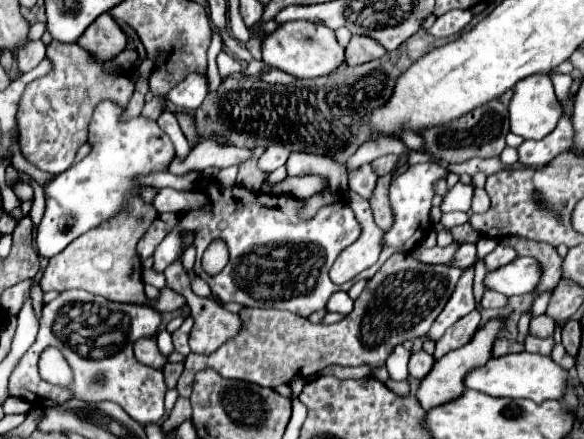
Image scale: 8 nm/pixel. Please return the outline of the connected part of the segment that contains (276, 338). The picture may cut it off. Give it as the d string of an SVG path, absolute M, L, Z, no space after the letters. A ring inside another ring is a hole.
M395 253L385 261L377 275L369 279L363 293L355 299L353 311L339 323L330 325L313 324L289 311L243 307L239 311L243 327L233 339L225 341L211 355L187 355L177 391L179 395L189 397L195 373L205 367L213 367L225 379L241 379L271 389L279 383L289 383L295 375L315 375L329 365L369 365L371 369L379 369L399 343L429 333L461 273L461 269L451 265L425 265L413 259L413 255Z

